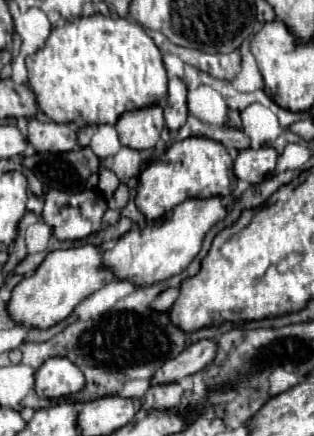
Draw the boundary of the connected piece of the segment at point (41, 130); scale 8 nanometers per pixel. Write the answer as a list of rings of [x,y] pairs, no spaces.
[[[32,118],[28,122],[28,144],[36,148],[36,152],[70,152],[78,146],[76,130],[68,124],[54,122],[38,122]]]

